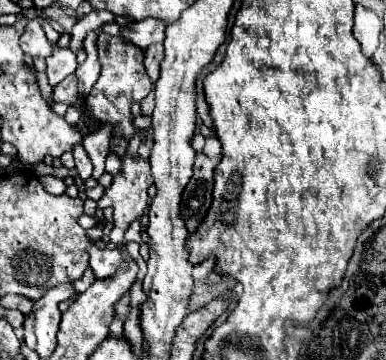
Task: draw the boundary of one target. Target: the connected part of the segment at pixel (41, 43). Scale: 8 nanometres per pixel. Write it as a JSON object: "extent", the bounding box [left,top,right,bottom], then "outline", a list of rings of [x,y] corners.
{"extent":[20,19,52,59],"outline":[[[36,19],[28,21],[26,31],[20,37],[20,45],[22,45],[22,51],[30,57],[46,59],[46,57],[52,55],[52,43],[46,39],[46,35],[42,31],[42,25]]]}

